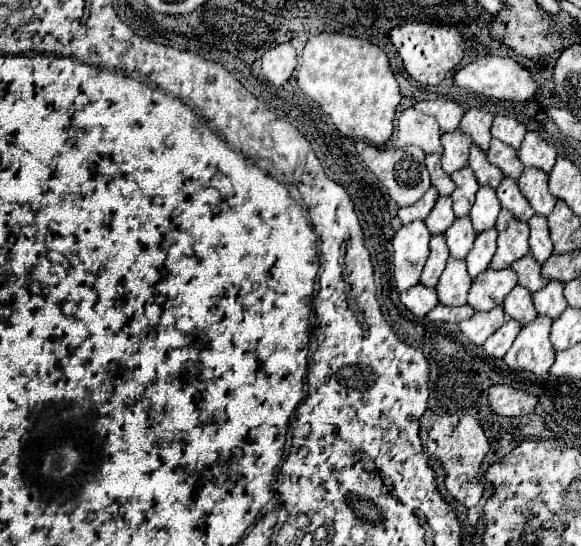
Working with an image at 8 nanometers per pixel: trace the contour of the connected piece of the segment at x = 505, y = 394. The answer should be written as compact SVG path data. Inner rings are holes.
M506 384L492 386L488 398L490 398L492 412L500 416L524 416L524 414L530 414L538 404L536 396Z

